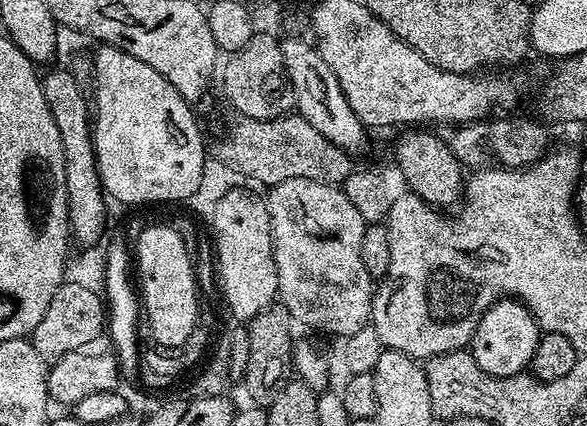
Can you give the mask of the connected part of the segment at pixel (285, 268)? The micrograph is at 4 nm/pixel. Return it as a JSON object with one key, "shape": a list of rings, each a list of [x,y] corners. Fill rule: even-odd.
{"shape":[[[303,177],[279,181],[268,188],[267,202],[271,217],[280,306],[286,307],[291,318],[300,326],[302,323],[313,331],[322,331],[328,337],[341,333],[357,333],[359,329],[363,329],[373,314],[375,281],[363,266],[361,246],[367,224],[363,217],[359,217],[359,209],[355,209],[355,205],[347,201],[340,186]]]}

